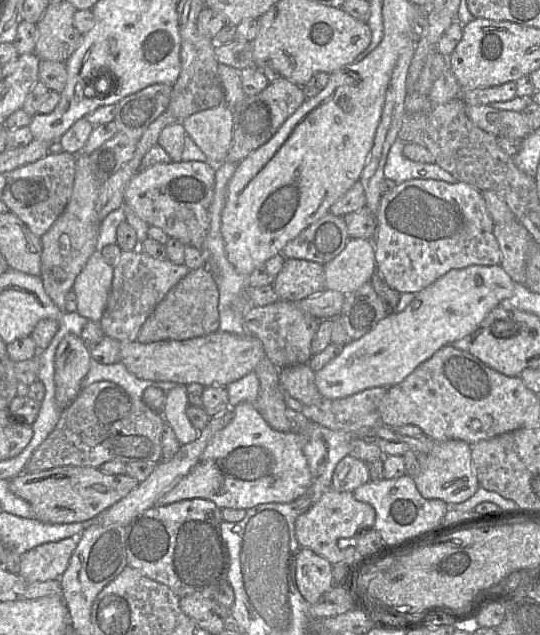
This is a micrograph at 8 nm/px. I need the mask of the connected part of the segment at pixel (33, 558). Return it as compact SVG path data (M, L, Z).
M78 537L44 543L21 555L18 574L30 581L60 579L66 571Z

